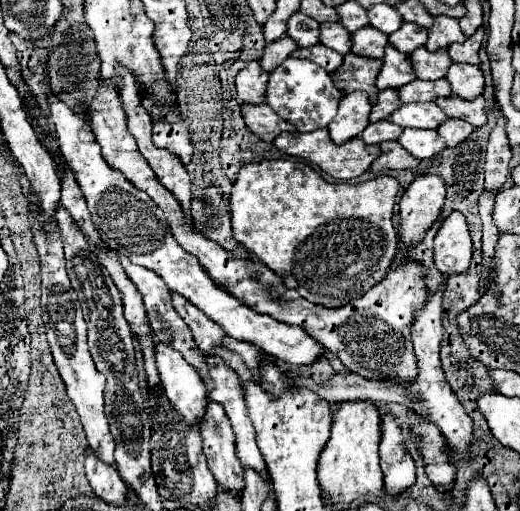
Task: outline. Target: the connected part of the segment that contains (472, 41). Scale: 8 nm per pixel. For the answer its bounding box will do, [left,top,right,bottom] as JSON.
[449,29,485,65]

